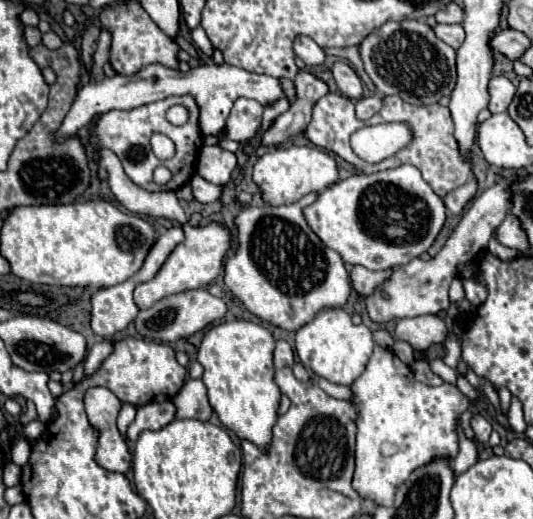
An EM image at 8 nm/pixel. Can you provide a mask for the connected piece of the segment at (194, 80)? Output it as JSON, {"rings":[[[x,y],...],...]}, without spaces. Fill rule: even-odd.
{"rings":[[[151,64],[151,66],[145,66],[141,72],[137,72],[135,76],[115,74],[115,76],[105,76],[103,80],[91,80],[91,82],[83,84],[75,94],[71,110],[63,118],[59,130],[55,132],[55,140],[65,142],[67,138],[75,136],[83,126],[87,126],[95,116],[105,114],[109,110],[131,110],[131,108],[137,108],[137,106],[143,106],[149,102],[163,100],[163,98],[173,96],[173,94],[195,96],[195,100],[201,108],[201,118],[205,120],[205,124],[201,124],[201,132],[205,136],[215,134],[225,126],[233,102],[241,96],[253,98],[253,100],[261,102],[263,106],[269,106],[269,104],[285,98],[285,90],[283,90],[279,78],[247,72],[247,70],[237,68],[237,66],[207,64],[205,68],[194,67],[189,72],[184,73],[181,70],[165,68],[161,64]]]}

